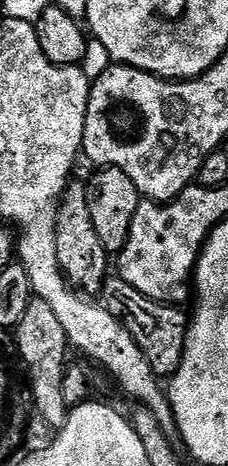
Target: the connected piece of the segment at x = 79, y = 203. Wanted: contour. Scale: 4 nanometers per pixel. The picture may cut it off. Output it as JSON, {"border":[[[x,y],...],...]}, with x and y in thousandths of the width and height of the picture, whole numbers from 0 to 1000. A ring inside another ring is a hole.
{"border":[[[346,371],[311,376],[254,446],[246,496],[246,539],[259,543],[268,579],[325,614],[377,627],[425,624],[447,616],[478,554],[474,539],[417,498],[412,474],[399,472],[386,388],[382,376],[377,380]]]}

